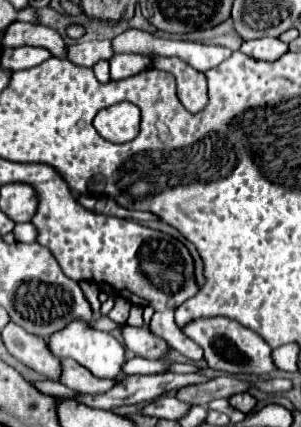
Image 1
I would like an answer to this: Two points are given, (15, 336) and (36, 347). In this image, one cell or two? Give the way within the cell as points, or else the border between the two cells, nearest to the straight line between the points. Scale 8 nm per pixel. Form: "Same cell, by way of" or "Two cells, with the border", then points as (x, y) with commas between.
Same cell, by way of (26, 339)

